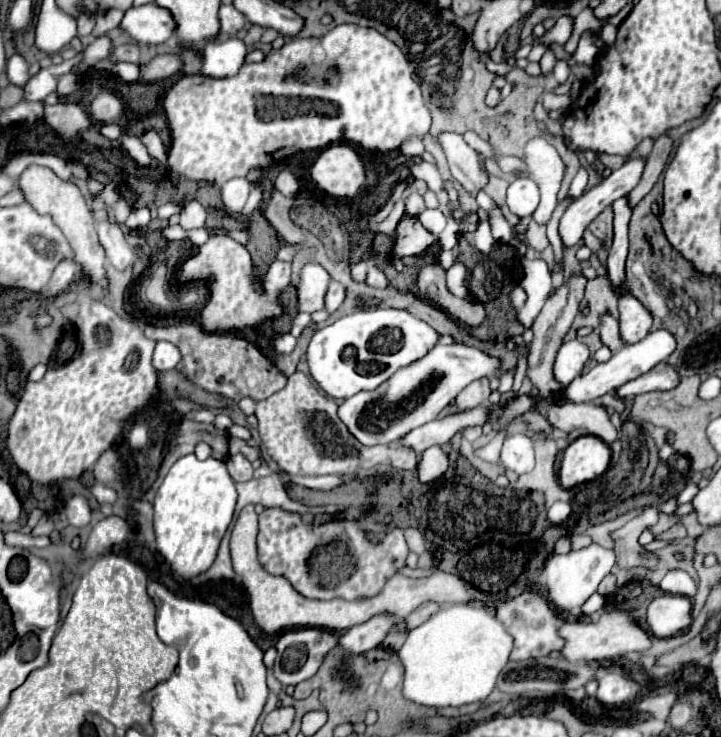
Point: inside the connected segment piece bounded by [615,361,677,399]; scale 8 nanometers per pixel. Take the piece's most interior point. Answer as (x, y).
(663, 376)

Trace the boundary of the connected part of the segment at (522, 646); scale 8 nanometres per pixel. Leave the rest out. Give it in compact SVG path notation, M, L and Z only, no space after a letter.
M523 591L517 597L505 597L505 599L499 599L499 601L493 601L493 607L495 607L497 619L505 625L505 629L515 639L515 645L513 645L513 651L511 651L511 661L539 659L539 657L547 657L551 653L559 653L563 649L565 641L559 635L561 619L555 615L549 601L545 597L541 597L539 593Z

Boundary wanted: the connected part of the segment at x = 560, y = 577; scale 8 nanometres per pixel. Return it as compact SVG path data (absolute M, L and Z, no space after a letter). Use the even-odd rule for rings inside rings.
M595 543L579 551L569 551L567 555L551 555L543 567L543 579L547 585L549 601L563 611L577 613L581 605L597 591L597 585L613 569L613 565L615 565L615 553Z

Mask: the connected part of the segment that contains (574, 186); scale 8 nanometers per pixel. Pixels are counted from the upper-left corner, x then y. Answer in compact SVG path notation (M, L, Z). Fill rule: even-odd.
M581 167L579 173L577 173L577 177L573 179L573 183L571 183L571 187L569 187L569 197L571 197L571 199L579 197L579 195L585 191L585 185L587 185L587 171L585 171L585 167Z

